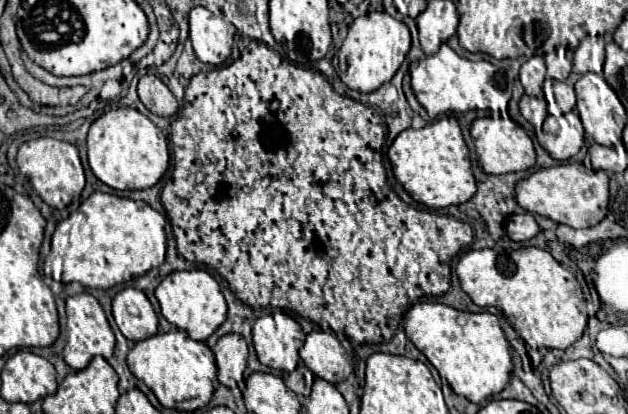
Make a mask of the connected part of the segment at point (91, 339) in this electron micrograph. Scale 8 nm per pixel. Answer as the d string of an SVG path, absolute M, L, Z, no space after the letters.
M82 292L82 294L76 294L76 296L70 296L66 298L66 314L67 314L67 326L65 332L66 346L64 346L64 360L68 366L72 366L74 370L82 370L88 366L88 362L94 358L94 356L104 356L106 360L112 356L114 352L116 339L110 324L100 306L100 302L88 294L88 292Z

